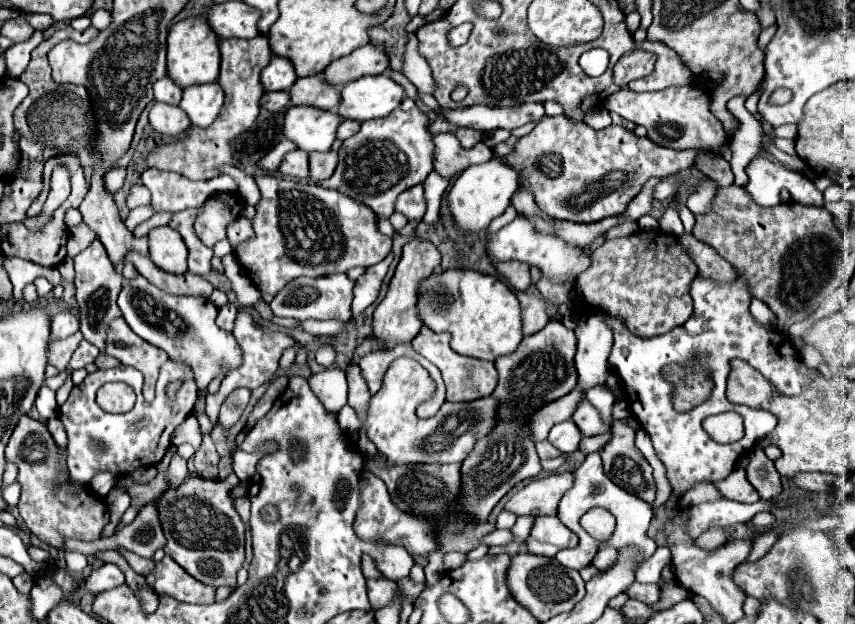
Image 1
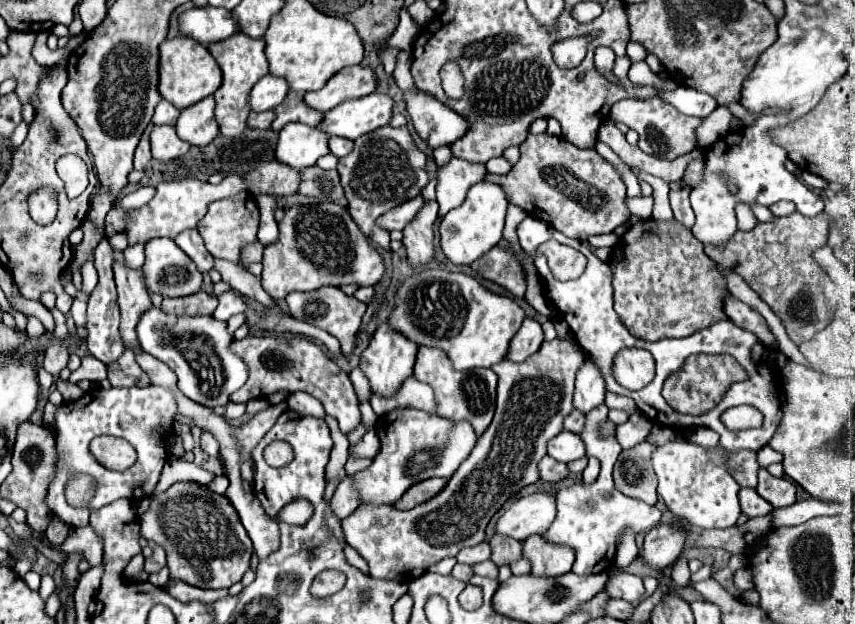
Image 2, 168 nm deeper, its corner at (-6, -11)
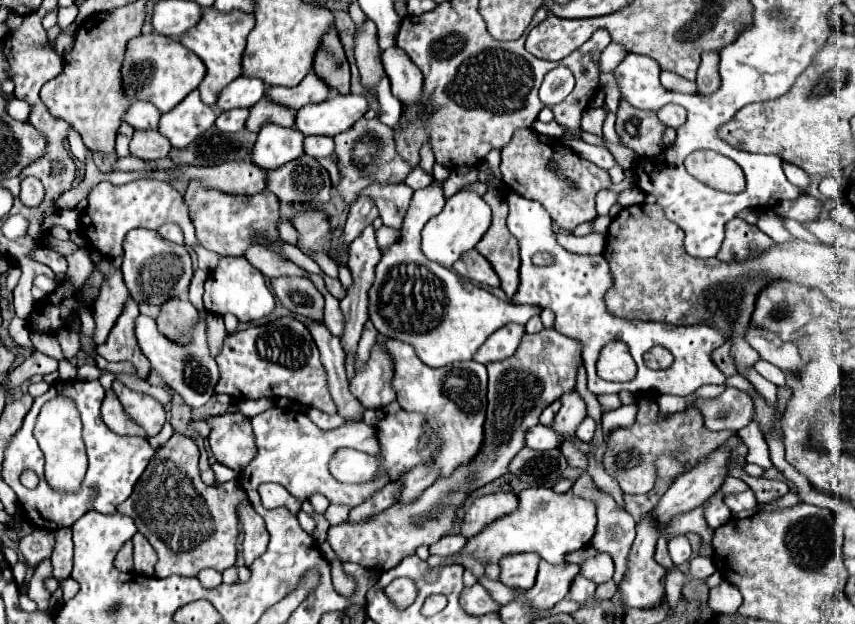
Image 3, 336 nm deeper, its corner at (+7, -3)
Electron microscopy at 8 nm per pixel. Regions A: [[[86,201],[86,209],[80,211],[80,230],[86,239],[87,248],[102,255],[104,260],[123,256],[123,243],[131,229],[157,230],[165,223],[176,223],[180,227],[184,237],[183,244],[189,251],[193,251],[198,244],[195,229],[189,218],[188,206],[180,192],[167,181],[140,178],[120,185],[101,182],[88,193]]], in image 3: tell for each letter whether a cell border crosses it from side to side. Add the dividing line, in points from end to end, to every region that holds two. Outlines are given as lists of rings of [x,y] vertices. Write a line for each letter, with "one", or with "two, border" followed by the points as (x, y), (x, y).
A: one

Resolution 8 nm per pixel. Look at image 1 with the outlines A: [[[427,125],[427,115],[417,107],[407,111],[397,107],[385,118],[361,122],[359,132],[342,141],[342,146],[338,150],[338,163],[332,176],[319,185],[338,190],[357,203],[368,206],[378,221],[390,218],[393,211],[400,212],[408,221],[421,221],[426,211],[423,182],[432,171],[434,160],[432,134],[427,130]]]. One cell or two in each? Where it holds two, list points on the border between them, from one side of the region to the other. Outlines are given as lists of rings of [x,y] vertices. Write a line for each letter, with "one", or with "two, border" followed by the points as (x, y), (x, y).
A: two, border (422, 184), (412, 185), (403, 191), (394, 200), (394, 210)

